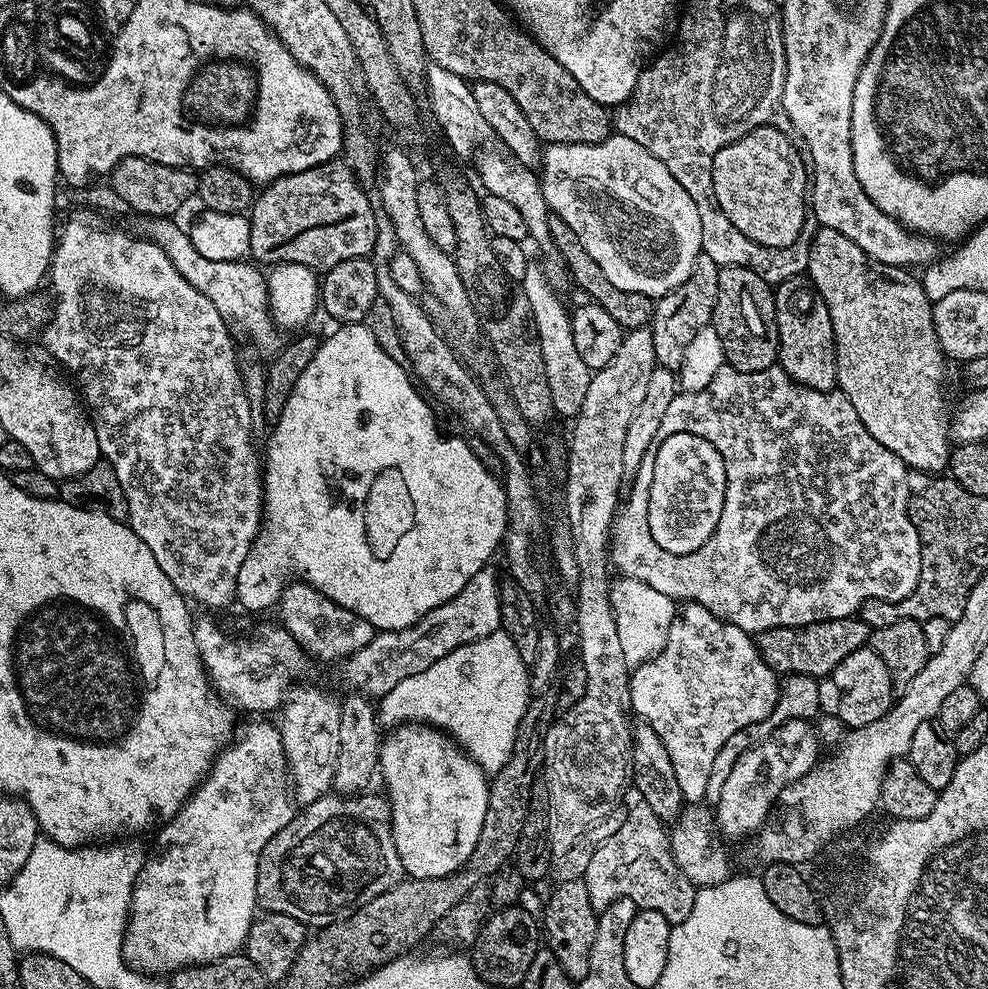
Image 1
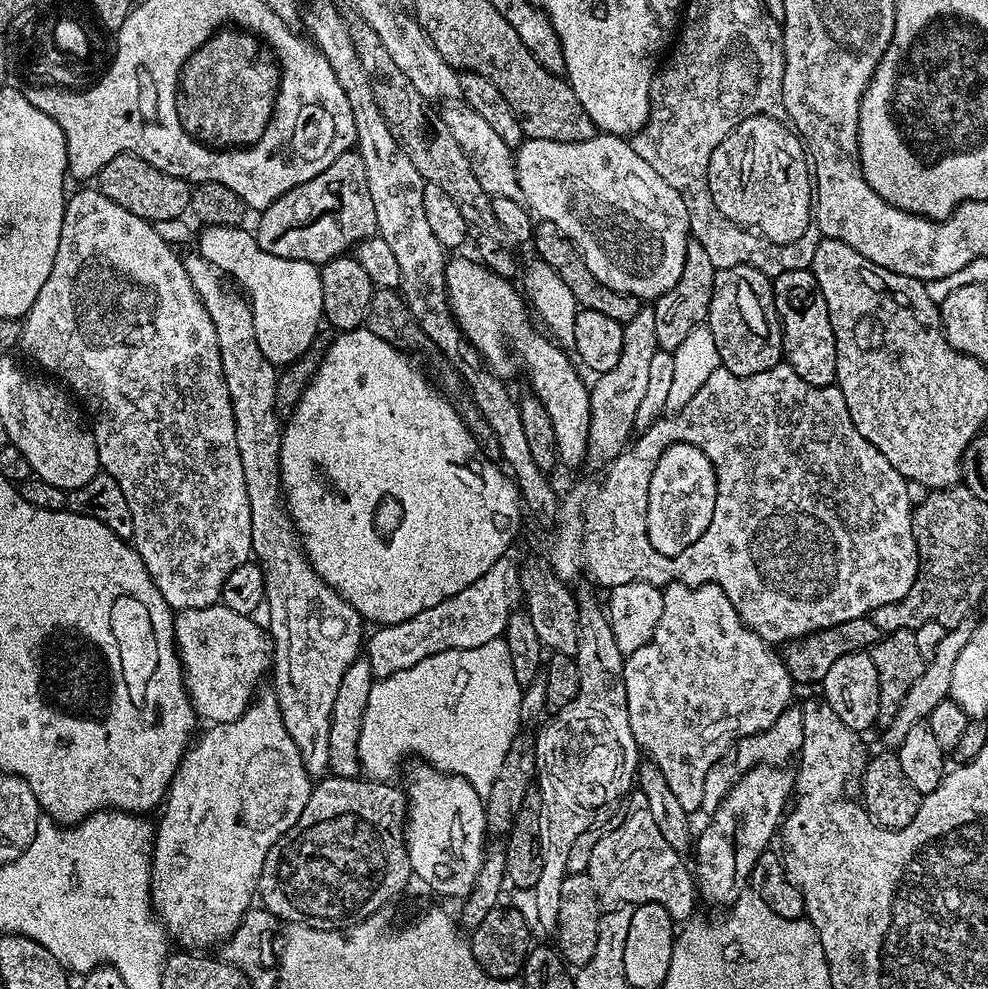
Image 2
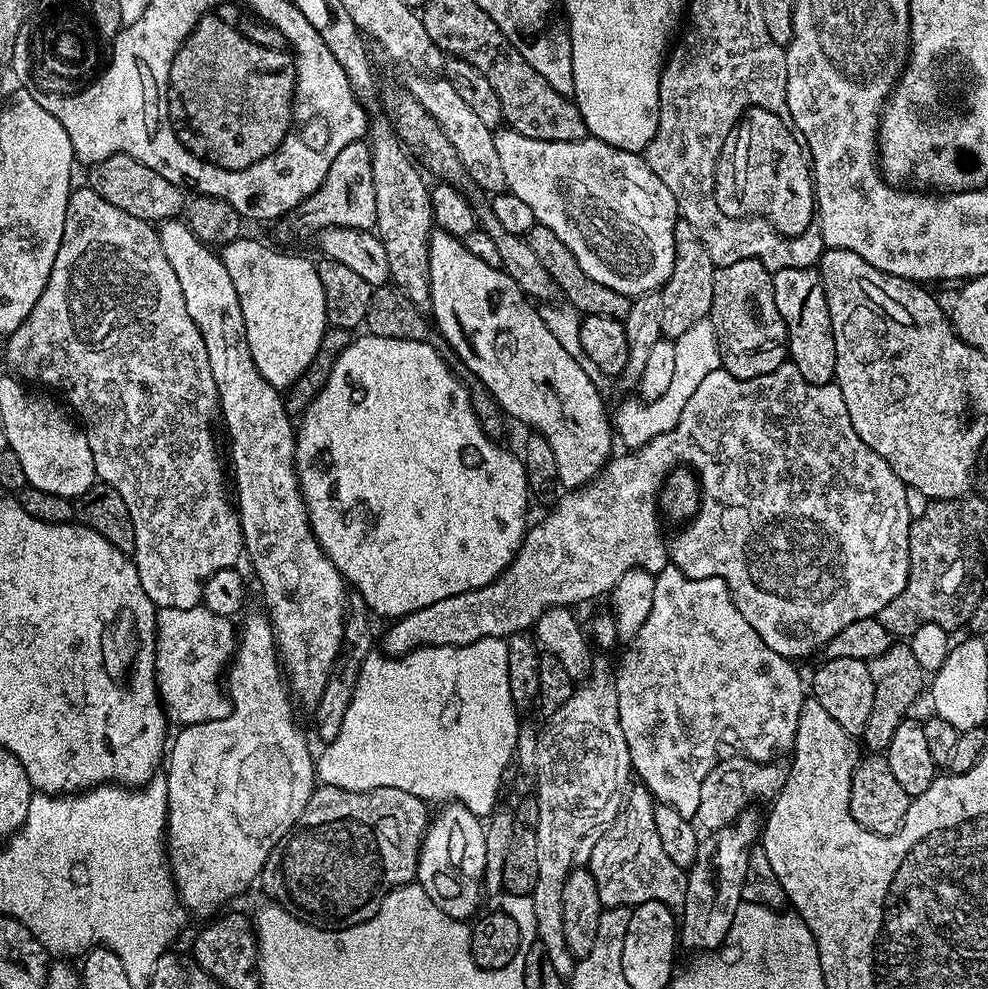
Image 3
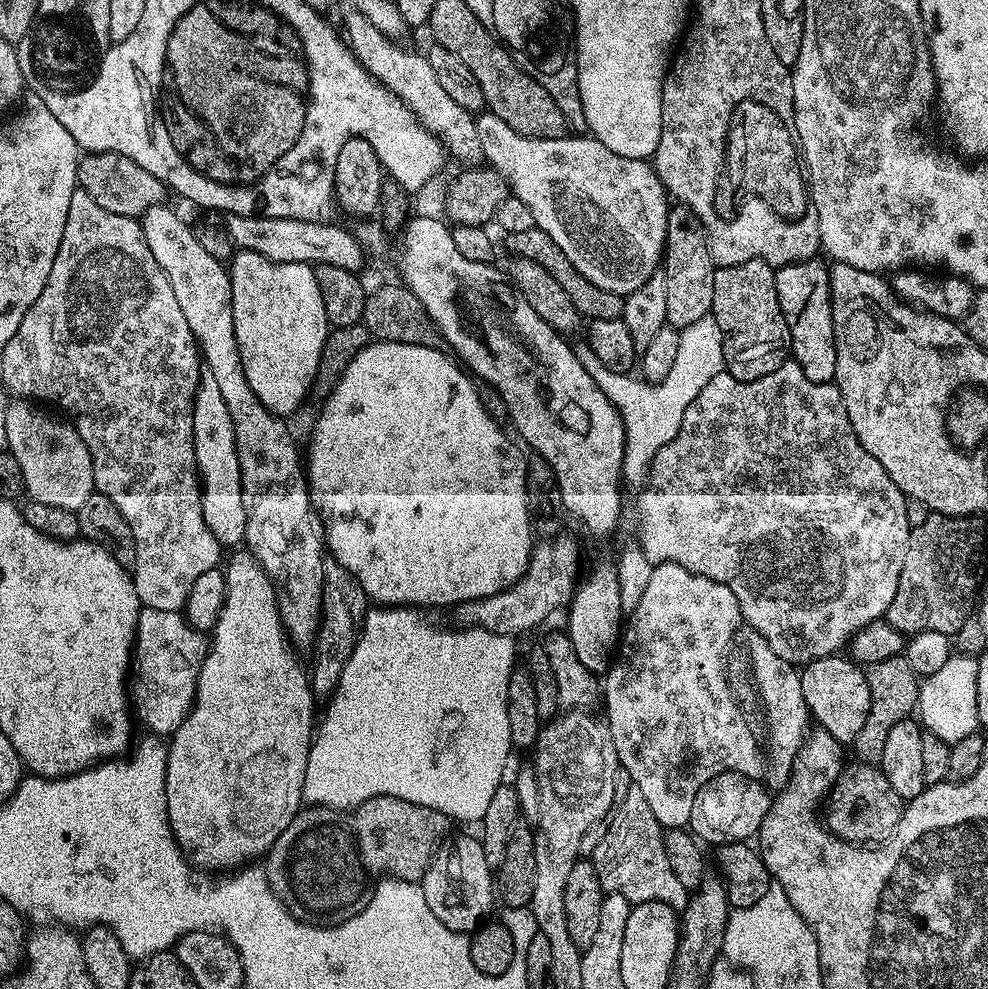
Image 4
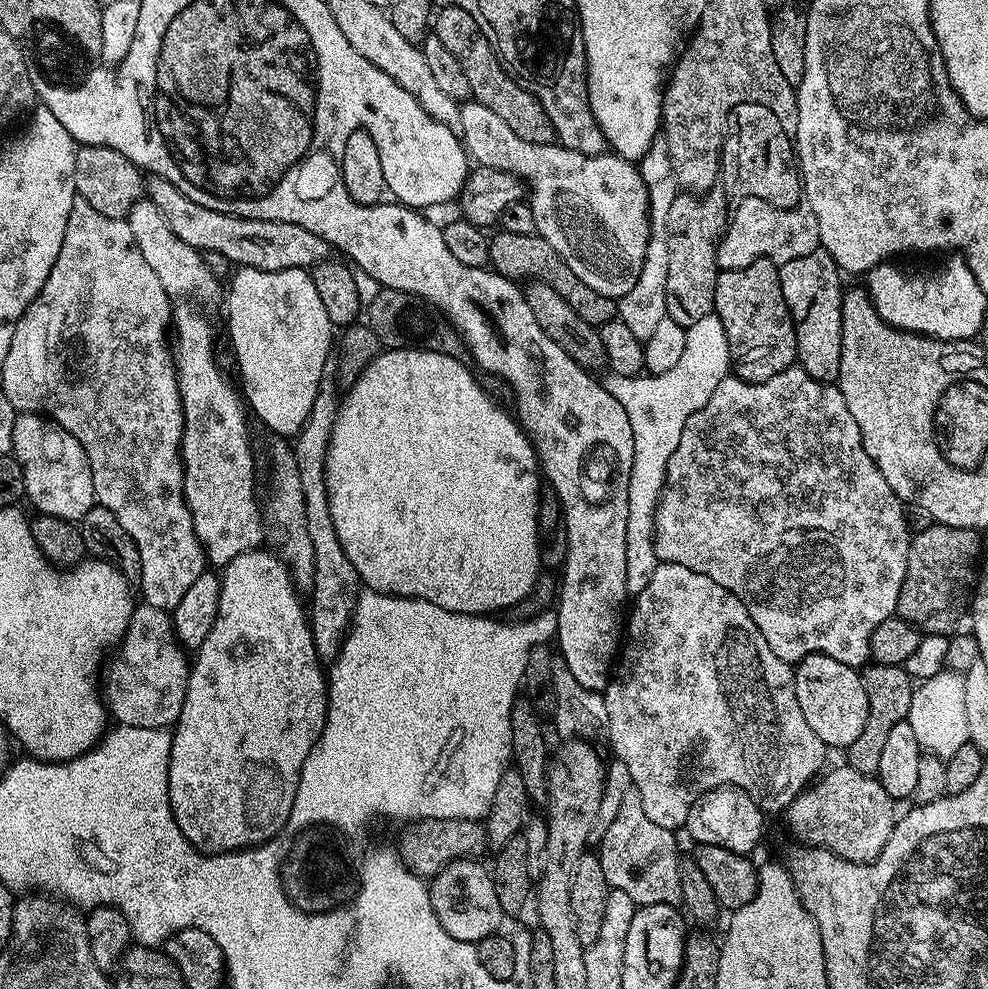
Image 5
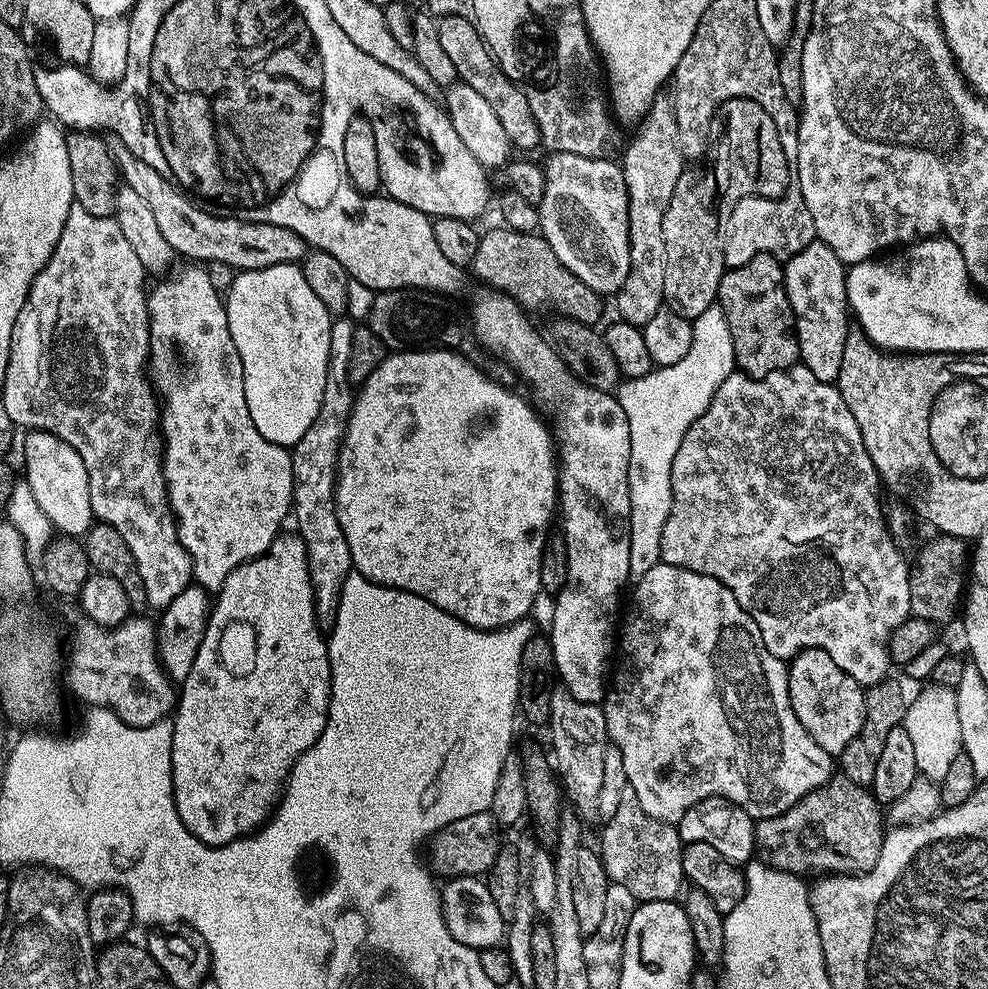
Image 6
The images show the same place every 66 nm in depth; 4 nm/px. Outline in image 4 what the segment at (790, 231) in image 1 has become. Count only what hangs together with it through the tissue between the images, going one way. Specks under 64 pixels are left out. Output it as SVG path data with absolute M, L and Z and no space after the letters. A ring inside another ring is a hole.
M743 101L733 110L727 136L726 164L736 169L734 174L743 178L745 186L754 191L757 199L764 200L778 215L799 219L807 213L810 196L806 178L798 159L798 144L789 125L754 101Z

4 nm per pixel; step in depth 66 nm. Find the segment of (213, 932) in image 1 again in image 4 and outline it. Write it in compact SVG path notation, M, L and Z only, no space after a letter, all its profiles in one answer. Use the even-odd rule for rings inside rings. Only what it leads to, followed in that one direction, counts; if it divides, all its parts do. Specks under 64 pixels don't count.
M247 550L233 552L236 553L229 558L228 568L226 567L224 572L224 606L220 611L220 617L216 620L216 627L211 629L208 657L204 660L198 674L196 701L188 711L188 716L182 722L182 726L178 726L178 730L172 733L168 744L168 765L166 766L168 821L180 851L184 853L189 864L200 870L236 870L241 866L251 865L255 861L252 860L255 856L263 857L268 849L274 846L282 830L286 830L286 826L290 826L292 819L302 811L306 762L312 749L314 721L317 719L318 701L312 695L310 672L306 664L304 666L300 661L301 653L289 640L288 632L284 629L284 623L280 617L280 599L276 597L276 588L272 585L272 579L266 574L266 570L262 570L262 566L252 557L251 552Z

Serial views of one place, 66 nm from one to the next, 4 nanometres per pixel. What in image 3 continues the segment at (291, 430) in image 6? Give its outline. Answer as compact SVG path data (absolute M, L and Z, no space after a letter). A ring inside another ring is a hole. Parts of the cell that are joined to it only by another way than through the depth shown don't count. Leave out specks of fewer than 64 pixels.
M246 238L225 244L218 255L234 281L234 290L238 290L242 322L246 322L246 342L258 374L272 388L287 390L306 366L314 362L314 354L318 354L318 346L330 327L326 318L326 294L322 294L316 264L304 256L291 256L267 248L260 240Z

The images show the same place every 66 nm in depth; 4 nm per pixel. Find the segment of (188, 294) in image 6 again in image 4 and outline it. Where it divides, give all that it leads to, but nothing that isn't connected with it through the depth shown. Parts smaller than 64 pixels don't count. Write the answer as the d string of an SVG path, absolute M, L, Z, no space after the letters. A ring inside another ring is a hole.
M207 374L201 375L200 386L196 389L192 402L192 437L208 528L221 545L243 545L246 534L246 506L242 502L242 474L238 462L234 422L230 418L230 410L226 410L226 401L218 390L218 382L214 382L214 378Z

